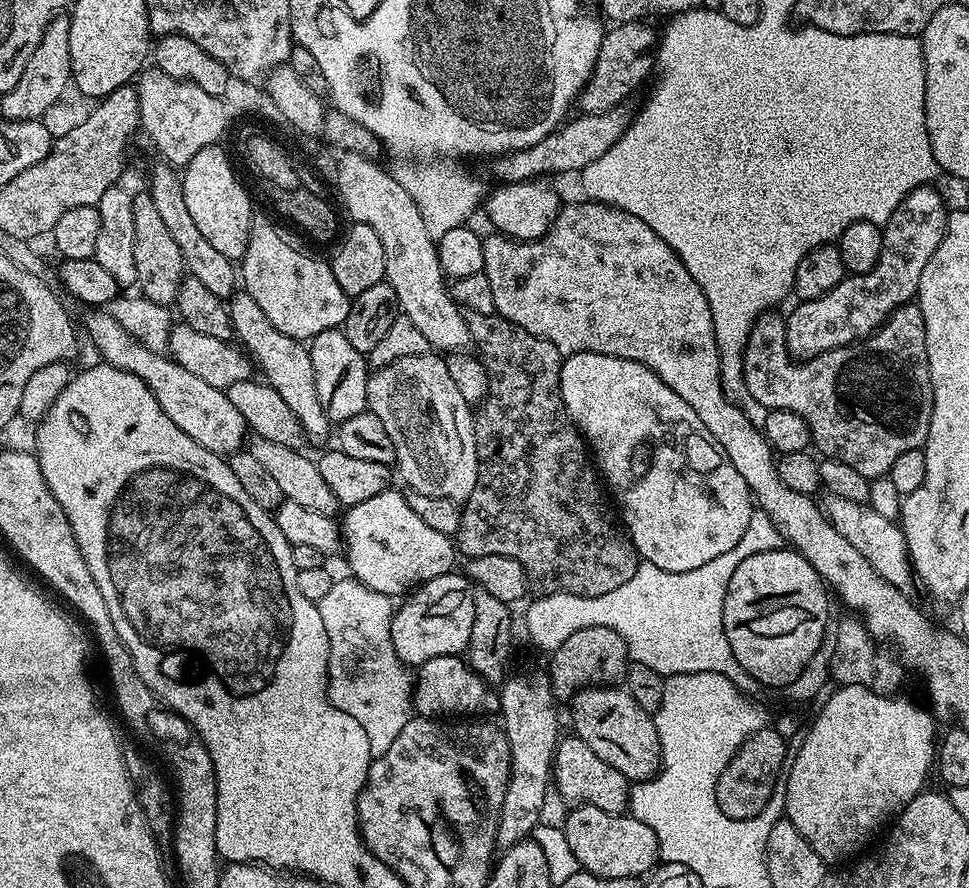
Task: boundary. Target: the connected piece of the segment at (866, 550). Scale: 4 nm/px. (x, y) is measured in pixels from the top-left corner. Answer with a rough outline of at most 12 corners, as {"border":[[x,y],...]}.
{"border":[[828,496],[824,517],[890,586],[914,584],[904,529]]}

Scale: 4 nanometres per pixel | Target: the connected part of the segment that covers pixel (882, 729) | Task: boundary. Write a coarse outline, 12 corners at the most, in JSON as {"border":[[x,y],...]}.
{"border":[[840,686],[791,757],[786,818],[825,862],[925,787],[927,707]]}

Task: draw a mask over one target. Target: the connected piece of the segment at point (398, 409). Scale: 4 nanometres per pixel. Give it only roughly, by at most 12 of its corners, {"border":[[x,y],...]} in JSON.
{"border":[[446,359],[368,378],[413,492],[463,502],[478,482],[474,412]]}

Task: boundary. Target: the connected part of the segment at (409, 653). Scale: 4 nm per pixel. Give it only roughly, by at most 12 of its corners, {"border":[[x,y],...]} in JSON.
{"border":[[450,571],[393,611],[402,663],[460,656],[474,592]]}

